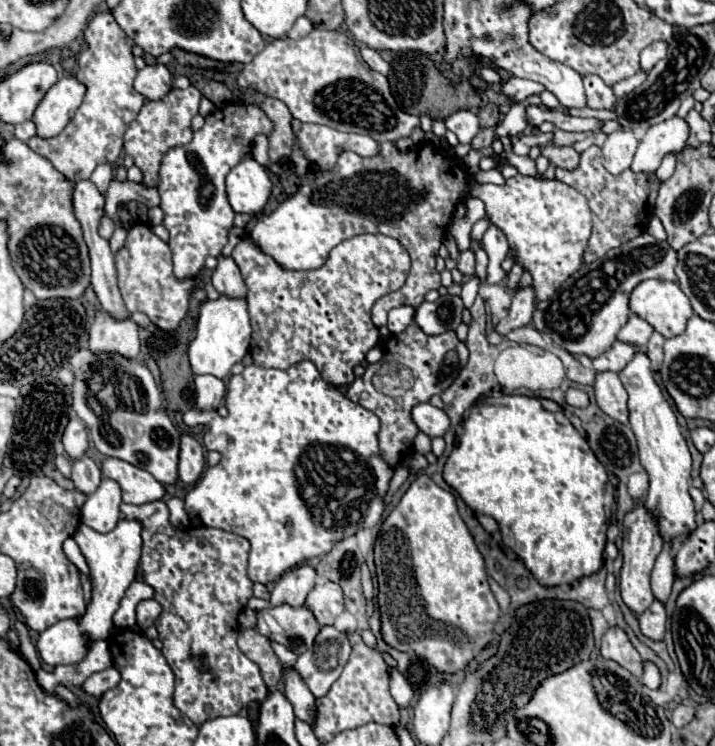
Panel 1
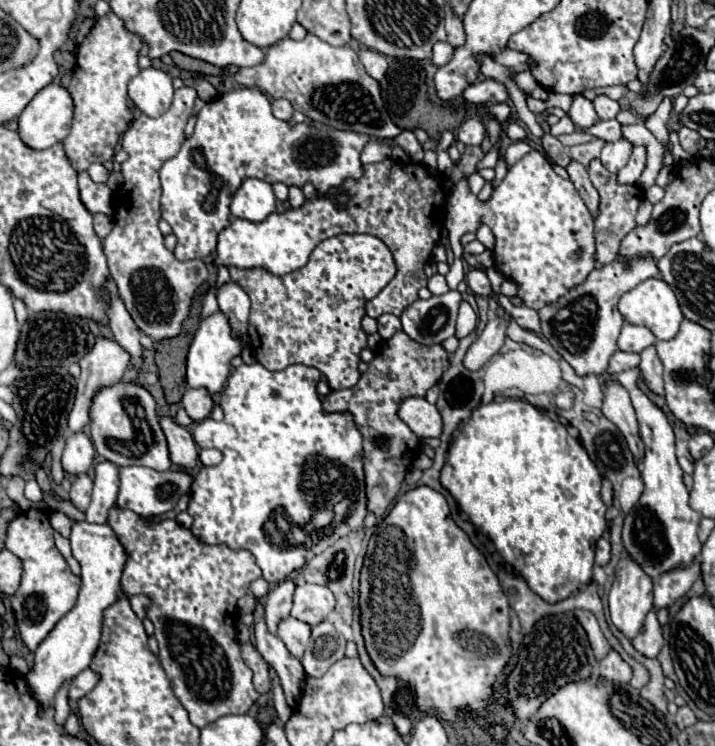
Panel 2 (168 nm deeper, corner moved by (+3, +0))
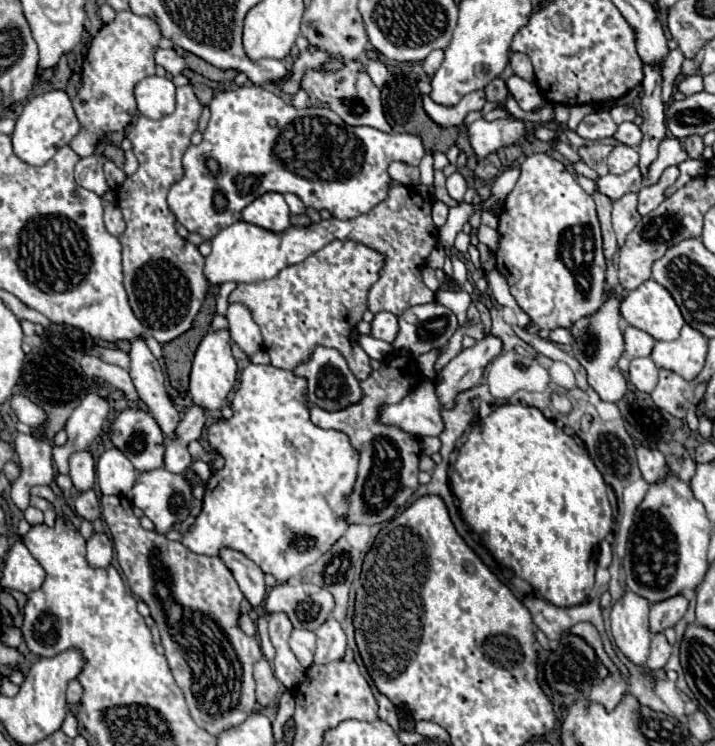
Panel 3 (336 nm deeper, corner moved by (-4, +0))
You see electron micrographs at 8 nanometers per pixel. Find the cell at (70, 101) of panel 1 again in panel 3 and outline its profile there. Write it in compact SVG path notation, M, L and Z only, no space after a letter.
M49 90L39 96L33 96L23 106L23 112L17 118L17 126L11 134L13 150L23 162L27 162L31 166L43 166L45 162L49 162L53 158L53 154L61 146L69 144L73 140L73 136L77 136L77 132L79 132L79 122L77 122L75 110L71 106L69 96L65 94L65 90Z

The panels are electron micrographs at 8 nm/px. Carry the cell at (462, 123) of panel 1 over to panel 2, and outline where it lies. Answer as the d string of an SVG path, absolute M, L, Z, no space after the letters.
M468 118L458 128L458 140L466 146L480 146L484 138L486 138L486 128L484 122L478 118Z

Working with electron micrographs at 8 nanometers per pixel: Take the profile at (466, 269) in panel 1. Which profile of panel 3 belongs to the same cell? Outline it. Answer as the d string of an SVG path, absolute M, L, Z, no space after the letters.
M479 226L479 234L477 234L477 238L479 238L479 242L483 242L491 252L495 252L497 250L497 240L499 240L499 234L497 234L497 230L491 230L491 228L487 228L487 226Z

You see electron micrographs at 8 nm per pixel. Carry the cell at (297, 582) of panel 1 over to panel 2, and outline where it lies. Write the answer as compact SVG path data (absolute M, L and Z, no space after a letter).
M284 580L282 584L278 584L274 590L268 592L266 596L266 626L272 634L276 634L278 624L288 618L290 608L292 608L292 590L294 590L294 582Z

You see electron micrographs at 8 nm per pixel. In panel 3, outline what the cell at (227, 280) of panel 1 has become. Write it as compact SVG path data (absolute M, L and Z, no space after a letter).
M233 302L227 308L227 320L229 320L229 332L233 342L247 354L253 356L257 350L261 350L263 340L261 340L261 330L253 322L253 316L249 308L241 302Z

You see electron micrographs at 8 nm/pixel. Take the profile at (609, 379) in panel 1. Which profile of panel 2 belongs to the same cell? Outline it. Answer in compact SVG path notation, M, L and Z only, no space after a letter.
M606 380L602 414L618 426L618 430L624 434L624 438L628 442L630 452L634 454L636 464L640 464L646 448L644 448L644 442L640 438L640 432L638 432L638 420L636 420L634 406L630 402L630 394L624 386L620 386L612 380Z

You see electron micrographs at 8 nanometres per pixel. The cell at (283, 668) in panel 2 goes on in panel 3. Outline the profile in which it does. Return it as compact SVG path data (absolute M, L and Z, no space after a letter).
M223 548L219 556L227 564L227 568L233 572L241 592L251 602L251 606L257 608L257 610L263 608L267 590L265 590L261 568L255 562L251 562L247 556L243 556L241 552L235 552L235 550L229 550L229 548Z

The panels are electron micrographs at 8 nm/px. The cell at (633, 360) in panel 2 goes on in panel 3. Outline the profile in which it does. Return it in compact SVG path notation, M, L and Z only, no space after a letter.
M633 358L631 368L629 368L629 376L631 376L631 382L635 384L637 390L651 392L657 384L657 370L659 368L653 364L651 358Z

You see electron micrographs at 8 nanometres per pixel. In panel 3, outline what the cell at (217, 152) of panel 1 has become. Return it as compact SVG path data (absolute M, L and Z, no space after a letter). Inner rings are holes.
M253 84L215 94L209 108L211 120L203 132L203 142L185 150L183 176L169 190L169 208L177 222L189 232L201 234L207 242L211 242L219 230L241 220L241 210L265 192L293 192L305 206L315 210L325 208L339 220L355 218L387 198L391 180L387 166L393 160L417 166L425 156L423 142L421 138L415 138L415 134L385 134L367 126L349 126L325 108L317 110L307 106L297 110L291 104L285 104L277 94ZM277 140L283 140L283 150L279 152Z

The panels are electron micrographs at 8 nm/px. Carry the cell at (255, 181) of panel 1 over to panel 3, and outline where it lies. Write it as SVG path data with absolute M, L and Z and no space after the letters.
M267 192L255 202L251 202L247 208L243 208L241 218L245 222L251 222L255 226L261 226L271 232L283 232L291 226L289 222L289 206L283 200L283 194Z

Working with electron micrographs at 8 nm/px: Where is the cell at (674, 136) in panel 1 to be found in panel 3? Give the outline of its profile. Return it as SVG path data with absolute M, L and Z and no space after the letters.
M635 166L627 174L607 174L607 176L597 178L597 180L589 180L589 178L577 174L577 182L589 194L593 190L599 190L605 196L609 196L611 200L617 200L627 192L639 192L641 190L641 170L639 170L639 166Z

